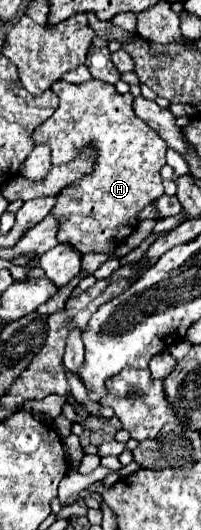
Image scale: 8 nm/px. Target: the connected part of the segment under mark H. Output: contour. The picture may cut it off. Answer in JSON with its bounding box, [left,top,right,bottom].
[32,80,166,256]

